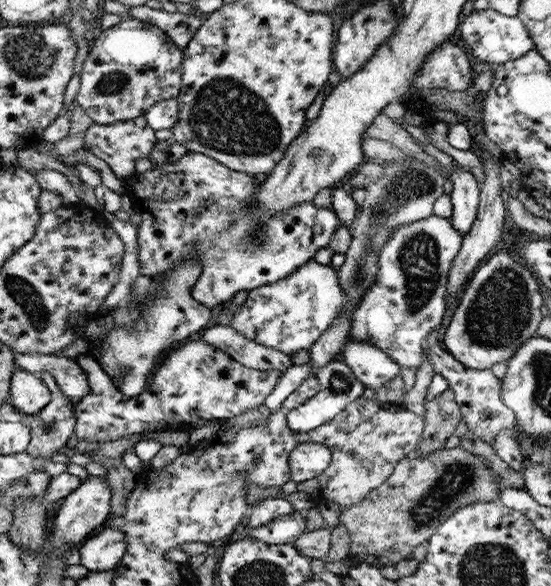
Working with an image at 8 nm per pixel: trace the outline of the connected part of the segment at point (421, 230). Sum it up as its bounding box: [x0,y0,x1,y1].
[348,214,464,368]

